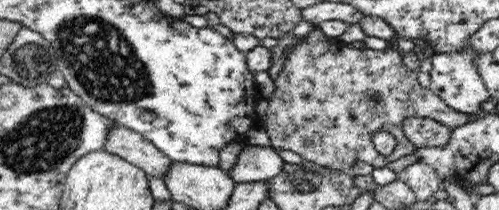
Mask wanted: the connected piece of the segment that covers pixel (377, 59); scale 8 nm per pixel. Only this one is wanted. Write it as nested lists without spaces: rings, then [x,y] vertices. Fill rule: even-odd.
[[[314,27],[307,36],[303,36],[303,38],[297,40],[296,43],[289,46],[281,71],[273,82],[273,94],[268,100],[266,100],[261,108],[262,121],[260,124],[264,126],[272,147],[281,148],[283,150],[291,150],[291,152],[295,152],[295,154],[302,156],[305,161],[311,161],[315,164],[326,166],[327,168],[342,169],[344,171],[349,171],[357,160],[363,160],[367,162],[367,164],[371,164],[374,169],[383,168],[386,164],[389,164],[389,162],[399,160],[402,156],[407,156],[407,154],[411,154],[417,149],[417,147],[405,136],[405,133],[403,132],[401,122],[403,122],[405,118],[429,118],[454,129],[478,119],[476,118],[477,115],[479,115],[479,117],[481,116],[481,114],[465,114],[464,112],[453,110],[453,107],[447,105],[447,103],[433,93],[430,88],[422,88],[417,81],[417,75],[416,71],[411,71],[403,65],[402,53],[400,51],[389,49],[389,47],[385,50],[373,50],[372,48],[367,47],[362,47],[360,49],[353,48],[350,44],[344,43],[335,37],[327,36],[320,27]],[[377,130],[385,130],[385,132],[390,132],[393,136],[395,136],[397,145],[391,155],[382,156],[377,153],[377,150],[371,141],[373,132],[377,132]]]

